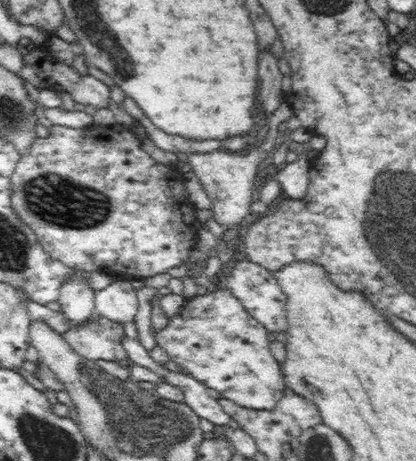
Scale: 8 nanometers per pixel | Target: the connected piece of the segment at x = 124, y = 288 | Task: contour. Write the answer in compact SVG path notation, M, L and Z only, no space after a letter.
M114 281L95 291L95 312L114 322L134 320L138 308L138 295L130 281Z

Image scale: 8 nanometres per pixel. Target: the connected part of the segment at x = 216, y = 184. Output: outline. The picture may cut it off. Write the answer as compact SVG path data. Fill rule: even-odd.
M284 101L278 109L268 118L268 134L263 143L256 149L249 150L247 155L216 150L210 153L188 154L189 164L203 186L208 198L212 201L212 213L214 220L220 226L232 228L246 216L251 214L252 190L254 189L254 176L259 170L258 165L272 150L276 150L276 144L282 142L282 136L278 134L278 125L294 115L293 109Z

